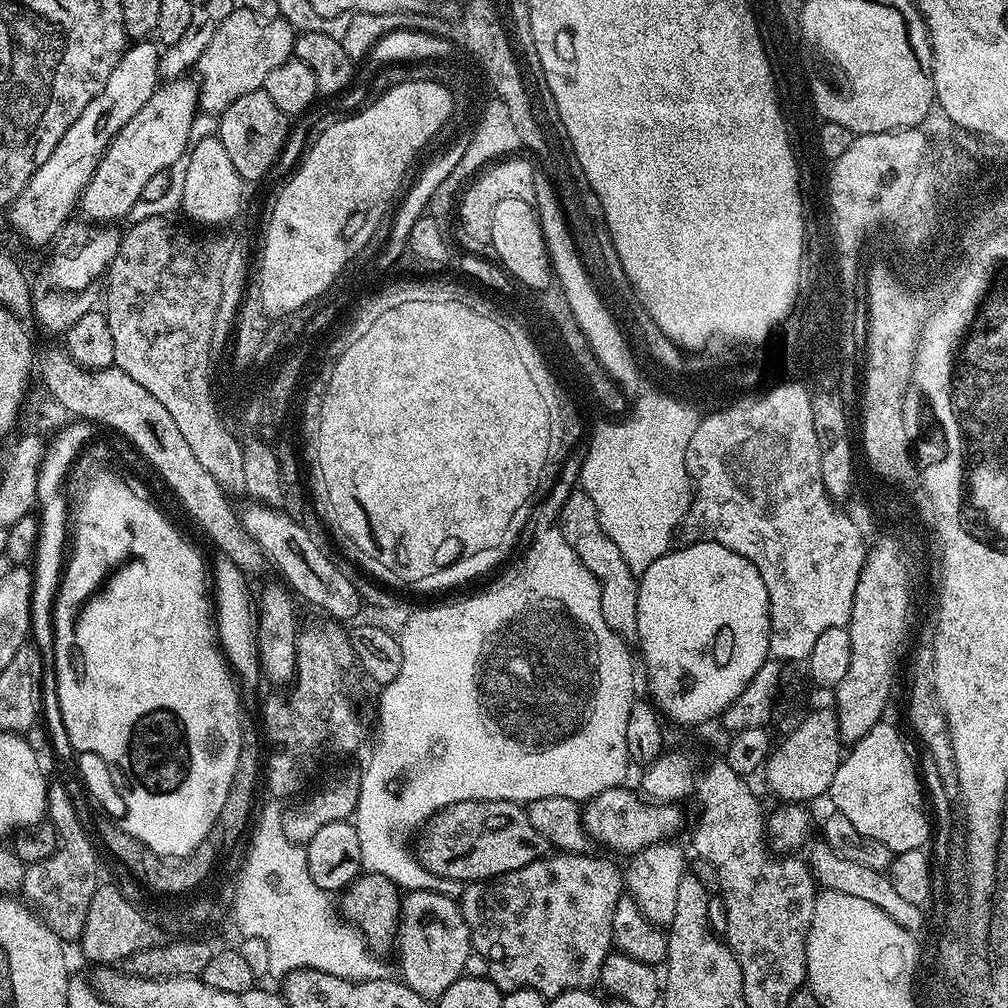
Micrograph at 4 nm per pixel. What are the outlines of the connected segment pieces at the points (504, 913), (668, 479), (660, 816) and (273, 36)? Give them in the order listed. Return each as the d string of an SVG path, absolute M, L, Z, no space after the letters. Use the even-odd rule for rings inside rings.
M551 854L543 858L530 862L518 870L510 870L501 876L493 876L491 880L473 880L464 884L464 893L458 897L458 903L462 914L466 918L466 926L470 930L472 947L475 955L484 956L488 963L486 975L488 979L500 987L501 993L513 992L529 988L538 990L549 998L561 996L564 992L578 990L579 988L591 989L599 981L602 962L606 962L609 952L613 951L612 931L614 930L614 910L618 907L618 902L625 891L621 869L615 868L608 860L598 860L593 854Z
M652 392L649 396L641 395L634 405L636 409L631 409L629 420L602 425L593 434L592 441L587 442L578 484L583 492L594 498L602 530L616 543L618 550L622 550L622 558L626 558L630 570L639 574L648 569L650 562L670 551L674 544L672 531L680 520L680 512L693 507L692 479L686 470L686 446L698 429L698 422L695 410L672 396Z
M628 786L611 788L598 794L583 805L584 828L593 841L605 844L612 852L631 854L640 852L646 846L668 842L680 828L684 816L676 804L654 804L642 802L641 797Z
M243 6L233 7L232 12L218 26L210 46L206 46L202 58L195 66L200 90L199 107L213 114L225 112L242 94L259 92L266 82L270 70L282 66L282 62L293 59L297 33L281 18L265 18Z

